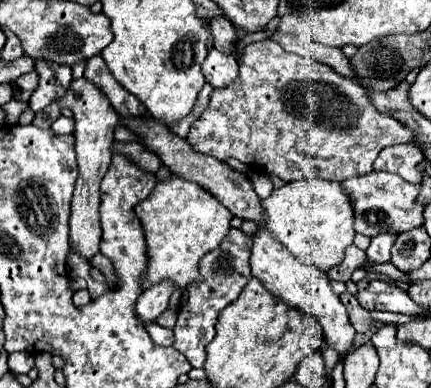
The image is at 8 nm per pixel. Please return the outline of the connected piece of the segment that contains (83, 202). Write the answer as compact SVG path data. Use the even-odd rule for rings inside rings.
M85 77L73 79L69 91L65 93L65 97L61 101L55 101L47 109L39 111L33 123L37 127L51 125L61 115L61 107L69 107L73 111L73 119L75 119L75 133L73 135L75 135L75 152L78 165L77 185L75 185L73 199L71 199L71 219L69 219L71 235L69 235L69 243L71 243L73 249L77 249L77 253L91 259L95 253L99 253L99 241L101 241L99 185L101 185L103 175L109 169L113 133L115 133L115 127L119 125L119 115L111 107L109 99L93 83L89 83Z

